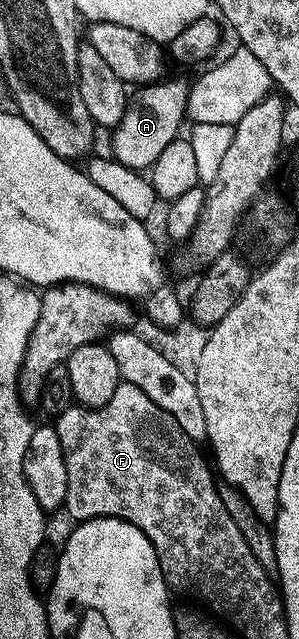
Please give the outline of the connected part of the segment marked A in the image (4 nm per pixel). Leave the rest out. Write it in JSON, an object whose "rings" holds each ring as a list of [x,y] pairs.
{"rings":[[[180,80],[177,84],[161,82],[144,86],[128,101],[128,109],[122,114],[116,127],[111,129],[111,155],[122,166],[137,170],[151,169],[166,146],[170,146],[180,135],[180,123],[185,123],[188,106],[189,81]]]}

